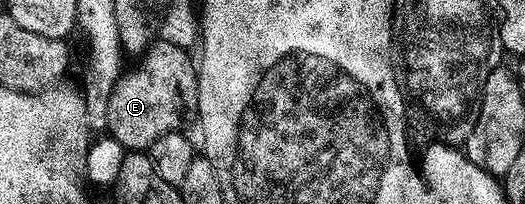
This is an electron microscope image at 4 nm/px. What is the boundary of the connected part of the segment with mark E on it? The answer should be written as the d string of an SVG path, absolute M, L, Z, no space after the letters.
M156 39L142 53L143 61L132 72L124 71L113 86L108 106L106 131L125 150L147 150L161 134L186 129L186 124L196 119L199 110L199 77L196 65L190 60L188 49L178 48L169 42Z

